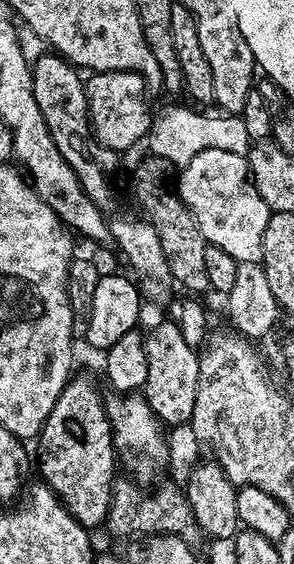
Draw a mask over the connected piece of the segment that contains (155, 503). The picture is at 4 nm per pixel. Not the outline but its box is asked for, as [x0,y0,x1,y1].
[105,479,195,537]

